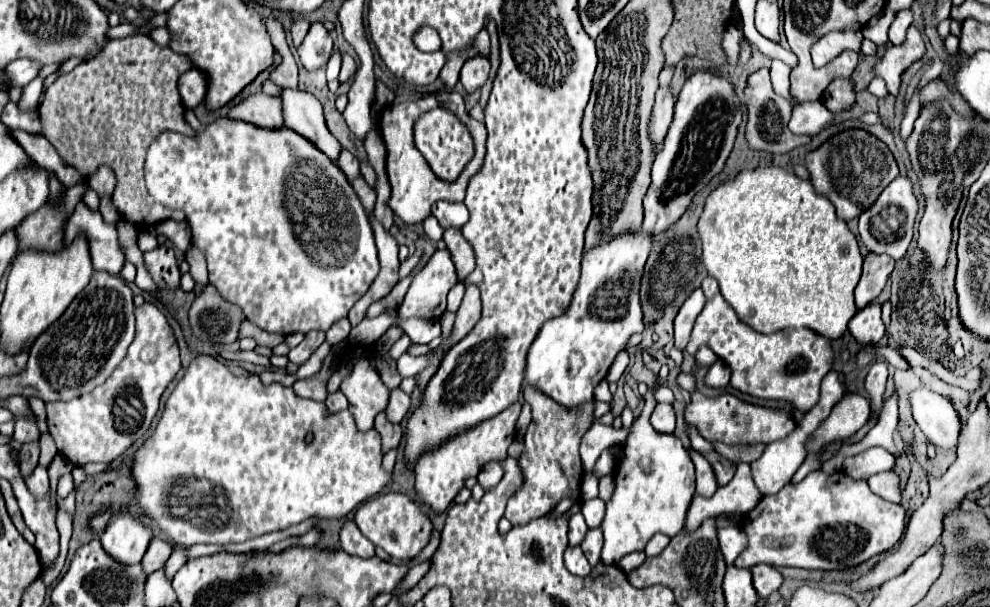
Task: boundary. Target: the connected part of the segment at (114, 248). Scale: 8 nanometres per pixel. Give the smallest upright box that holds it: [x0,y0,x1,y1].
[64,201,124,275]

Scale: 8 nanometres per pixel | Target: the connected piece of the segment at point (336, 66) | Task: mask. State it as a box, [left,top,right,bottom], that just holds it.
[326,51,340,81]

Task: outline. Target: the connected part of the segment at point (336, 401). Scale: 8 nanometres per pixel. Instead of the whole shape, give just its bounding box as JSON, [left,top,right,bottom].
[326,389,348,413]

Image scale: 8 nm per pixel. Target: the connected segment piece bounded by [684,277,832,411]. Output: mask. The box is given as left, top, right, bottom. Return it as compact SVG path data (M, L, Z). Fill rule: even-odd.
M706 277L702 281L702 291L706 295L706 305L702 309L702 313L696 319L690 343L686 345L686 353L696 355L698 347L708 345L732 371L732 379L730 385L742 393L750 393L754 397L764 397L764 399L782 399L782 401L790 401L794 403L796 409L800 411L810 411L816 403L818 403L818 395L820 395L820 381L822 377L830 371L832 367L832 349L826 337L818 335L816 331L808 331L808 327L792 327L792 329L782 329L770 335L758 333L754 331L750 325L746 325L744 321L740 321L740 317L736 315L736 311L724 301L716 279Z

